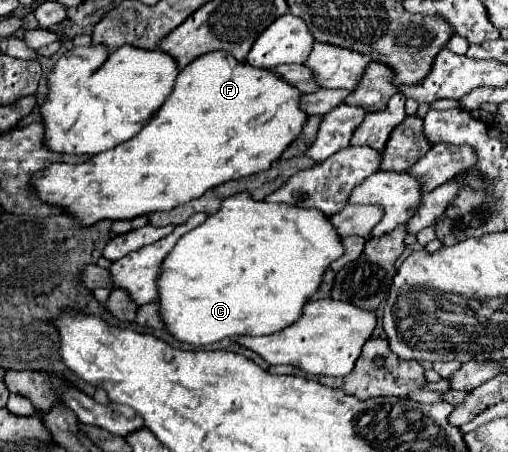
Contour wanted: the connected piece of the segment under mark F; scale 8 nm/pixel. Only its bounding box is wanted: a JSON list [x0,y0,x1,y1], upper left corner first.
[32,53,308,225]

